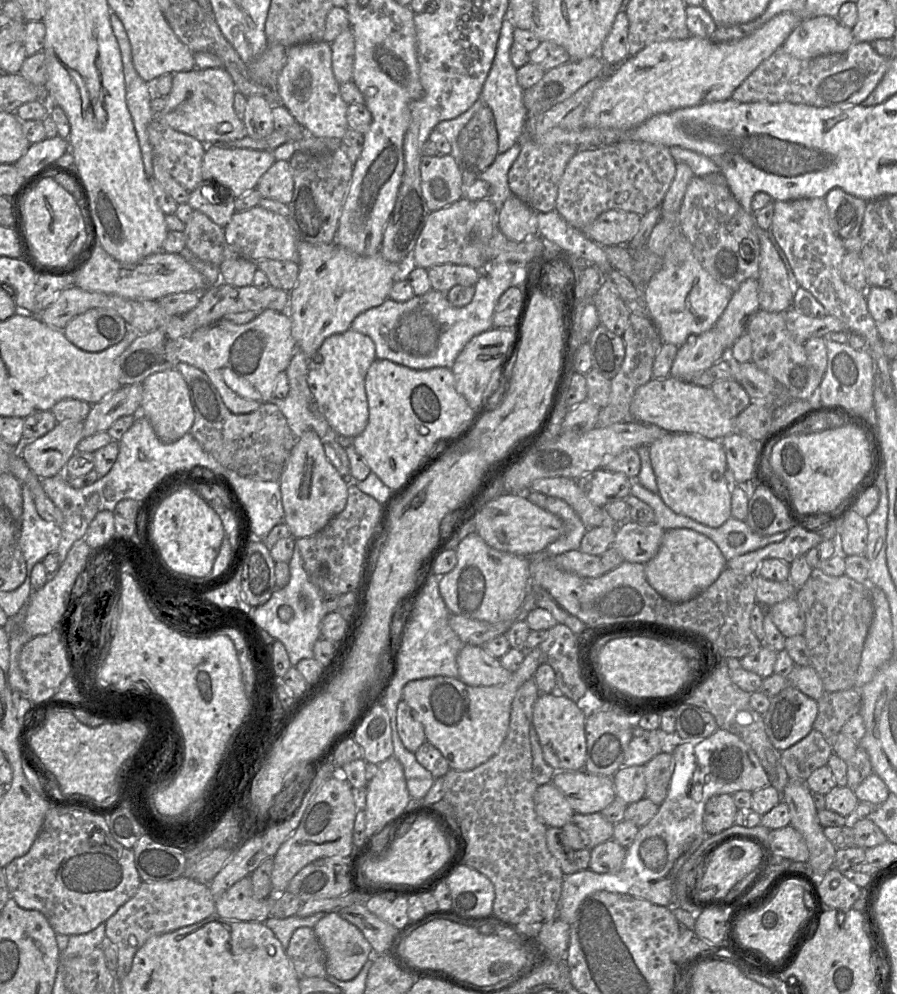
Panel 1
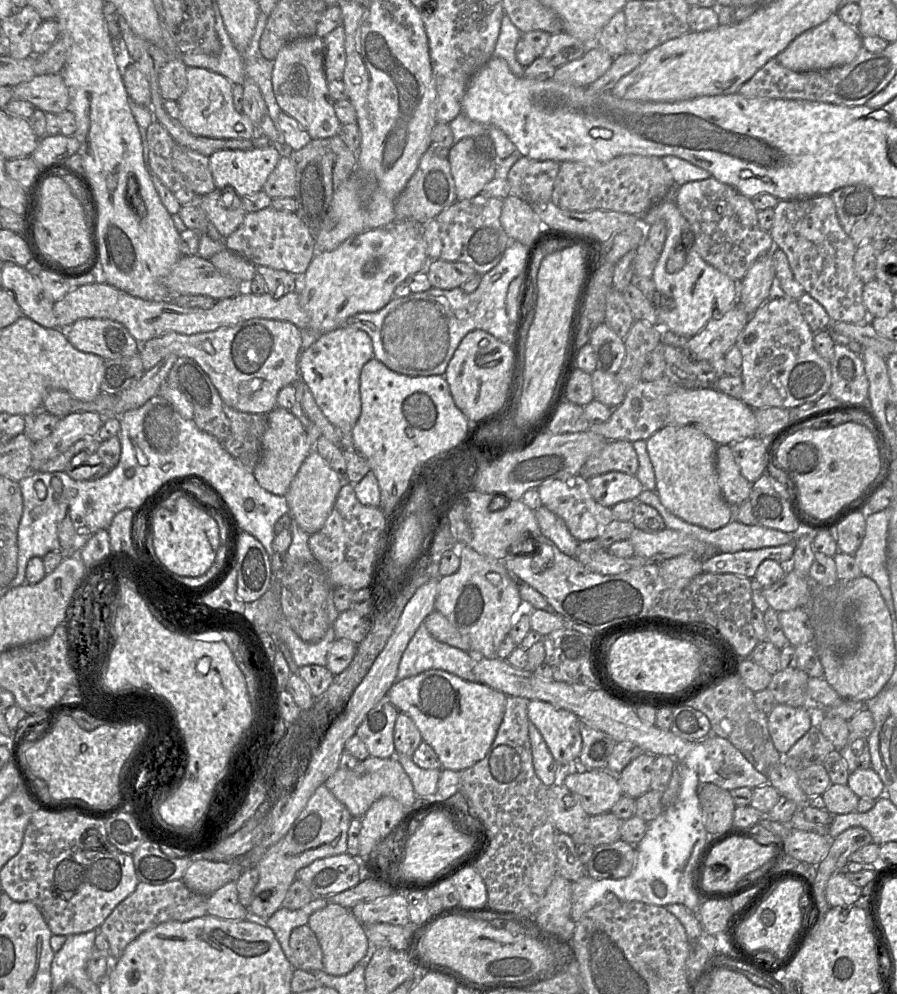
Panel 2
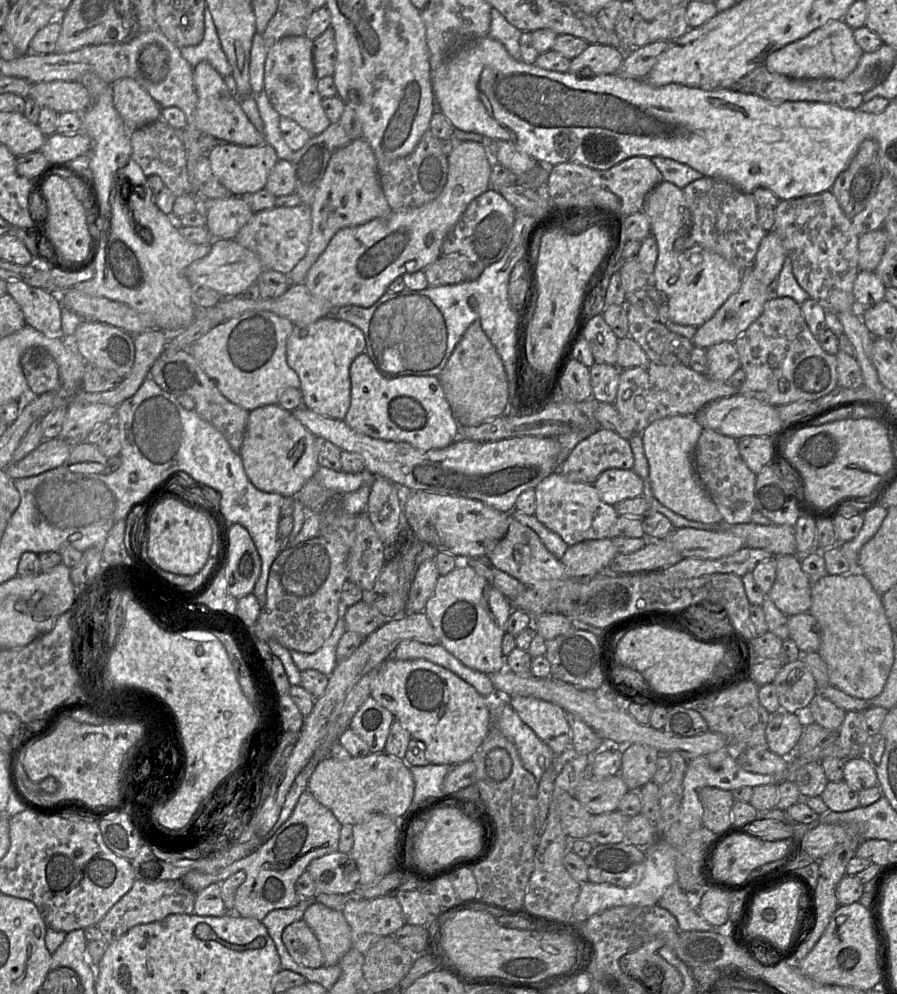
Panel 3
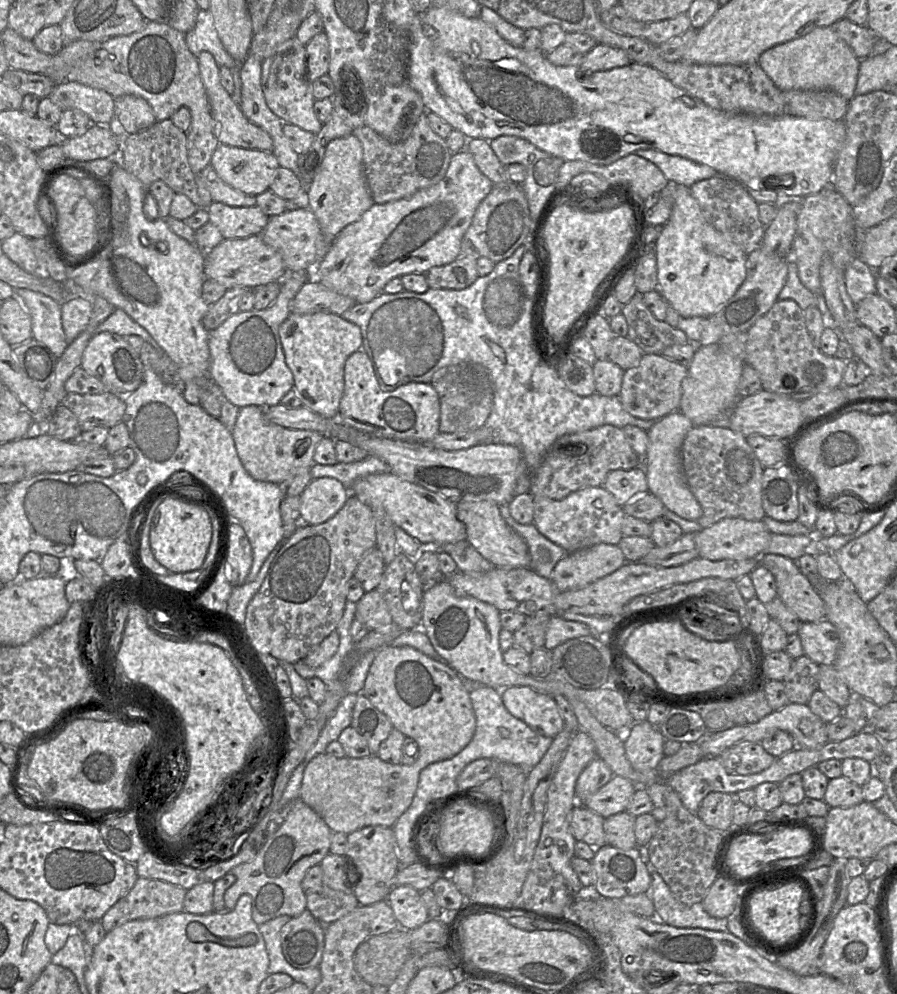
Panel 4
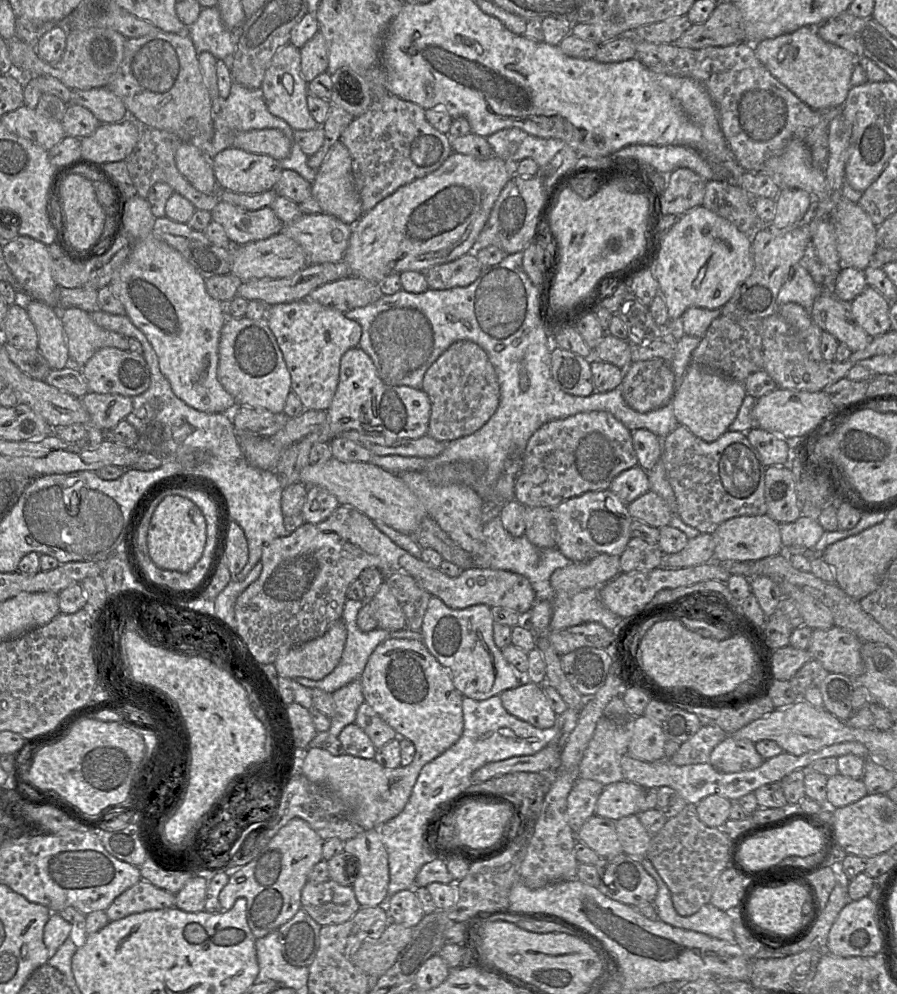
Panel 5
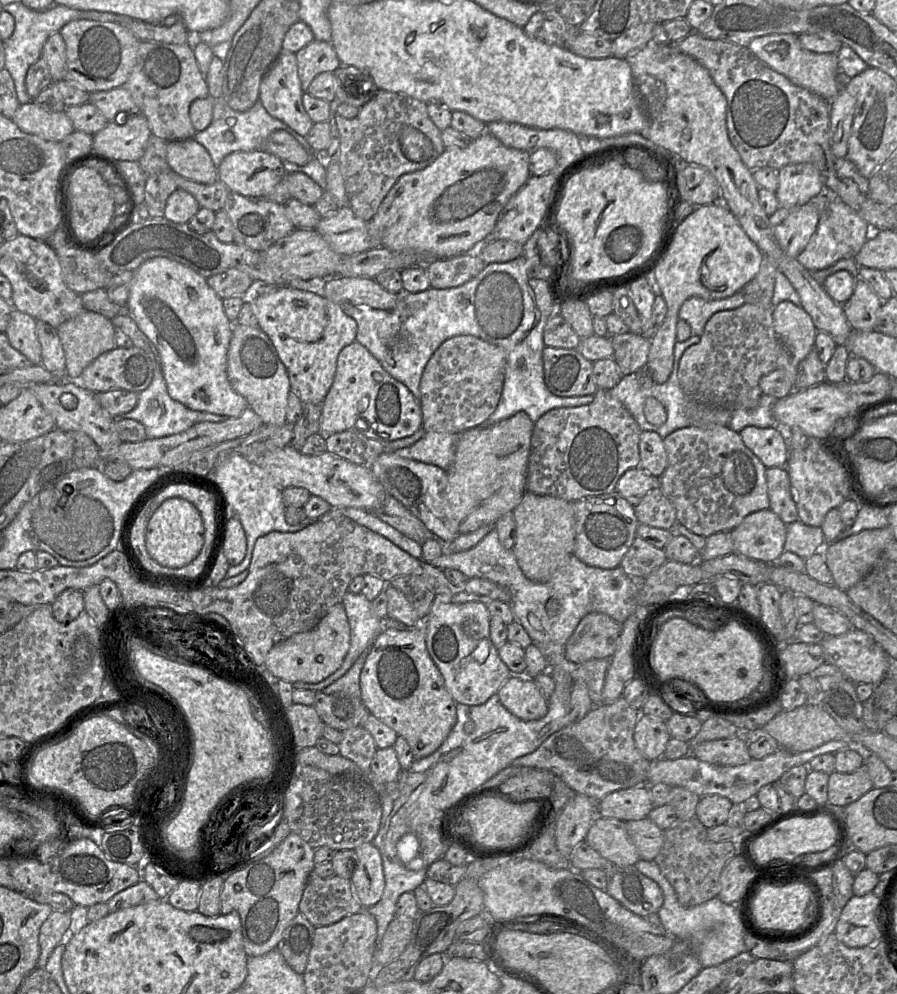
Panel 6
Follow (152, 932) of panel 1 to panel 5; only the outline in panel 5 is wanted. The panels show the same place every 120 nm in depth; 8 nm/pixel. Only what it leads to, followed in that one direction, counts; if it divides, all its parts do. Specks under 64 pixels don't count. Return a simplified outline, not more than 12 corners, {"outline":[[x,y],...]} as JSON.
{"outline":[[141,879],[114,899],[109,921],[175,907],[175,894]]}

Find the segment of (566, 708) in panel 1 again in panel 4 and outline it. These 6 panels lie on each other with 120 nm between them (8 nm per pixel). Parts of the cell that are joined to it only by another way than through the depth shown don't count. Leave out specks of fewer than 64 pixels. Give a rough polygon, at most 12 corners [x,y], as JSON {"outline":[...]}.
{"outline":[[529,686],[502,689],[507,710],[554,738],[564,721],[553,696]]}

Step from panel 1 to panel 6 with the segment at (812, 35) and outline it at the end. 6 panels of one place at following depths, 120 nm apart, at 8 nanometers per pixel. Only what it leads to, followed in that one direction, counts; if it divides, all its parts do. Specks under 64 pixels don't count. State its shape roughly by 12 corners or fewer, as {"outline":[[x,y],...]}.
{"outline":[[799,35],[754,38],[764,64],[830,102],[836,54],[802,48]]}

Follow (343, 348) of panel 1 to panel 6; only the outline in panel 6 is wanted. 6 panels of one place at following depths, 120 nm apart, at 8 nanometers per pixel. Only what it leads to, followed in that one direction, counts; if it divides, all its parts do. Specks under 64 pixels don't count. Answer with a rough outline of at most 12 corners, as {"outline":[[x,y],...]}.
{"outline":[[256,286],[290,391],[321,405],[356,321],[318,288]]}

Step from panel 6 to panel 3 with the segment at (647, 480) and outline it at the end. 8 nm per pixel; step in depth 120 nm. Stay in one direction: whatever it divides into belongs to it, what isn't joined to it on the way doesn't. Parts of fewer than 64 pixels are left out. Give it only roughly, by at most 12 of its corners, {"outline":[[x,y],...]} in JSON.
{"outline":[[606,469],[594,486],[612,506],[644,493],[632,469]]}

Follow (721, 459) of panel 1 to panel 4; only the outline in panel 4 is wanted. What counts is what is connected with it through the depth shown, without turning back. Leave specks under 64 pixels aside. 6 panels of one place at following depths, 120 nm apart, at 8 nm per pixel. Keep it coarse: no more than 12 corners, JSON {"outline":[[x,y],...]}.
{"outline":[[679,410],[647,430],[650,493],[681,518],[703,511],[681,447],[692,421]]}

